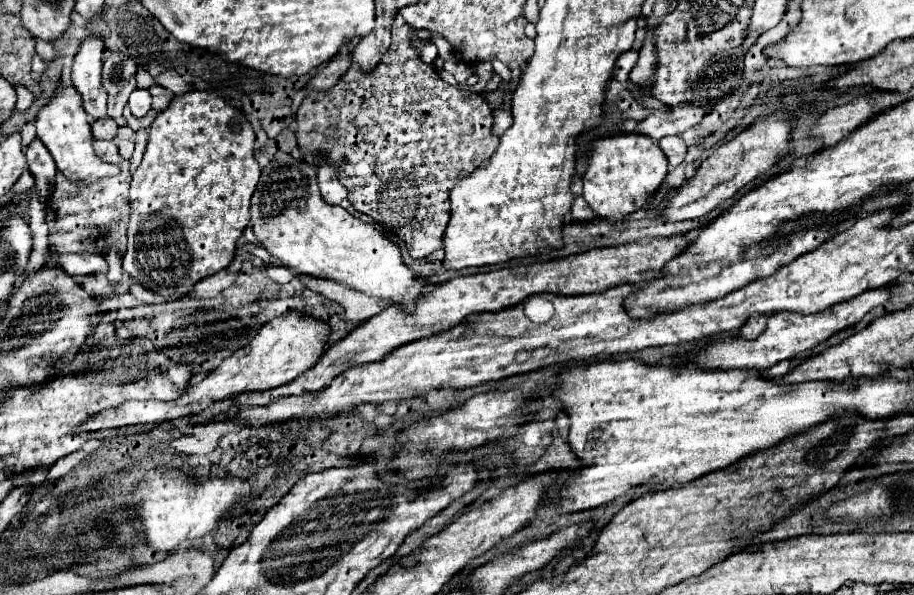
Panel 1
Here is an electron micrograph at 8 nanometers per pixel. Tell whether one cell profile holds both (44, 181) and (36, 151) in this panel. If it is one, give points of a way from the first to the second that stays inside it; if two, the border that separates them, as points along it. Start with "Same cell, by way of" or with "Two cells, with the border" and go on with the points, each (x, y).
Same cell, by way of (41, 178), (49, 165), (42, 152)

